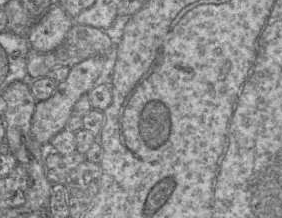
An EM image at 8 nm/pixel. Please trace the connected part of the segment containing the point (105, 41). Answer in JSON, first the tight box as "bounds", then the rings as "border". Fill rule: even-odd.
{"bounds":[27,24,112,82],"border":[[[74,24],[63,42],[51,52],[39,52],[30,48],[27,54],[27,71],[33,79],[47,77],[56,82],[65,80],[70,70],[78,63],[106,54],[112,48],[112,37],[107,32],[91,26]]]}

